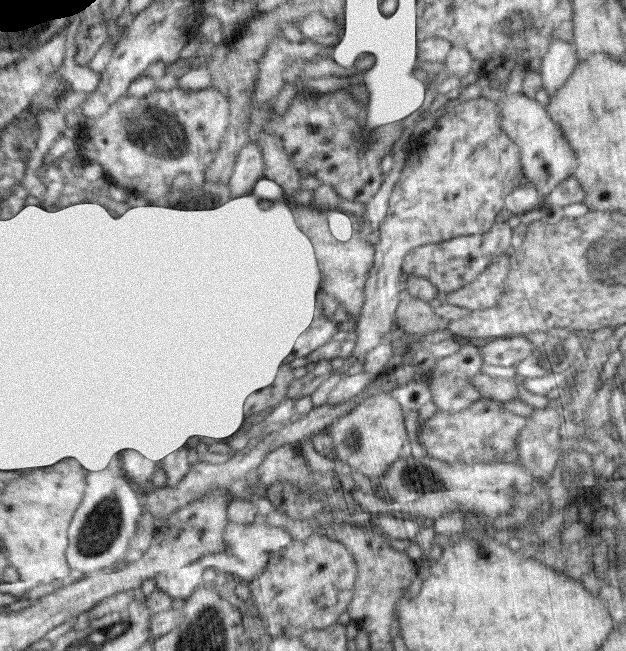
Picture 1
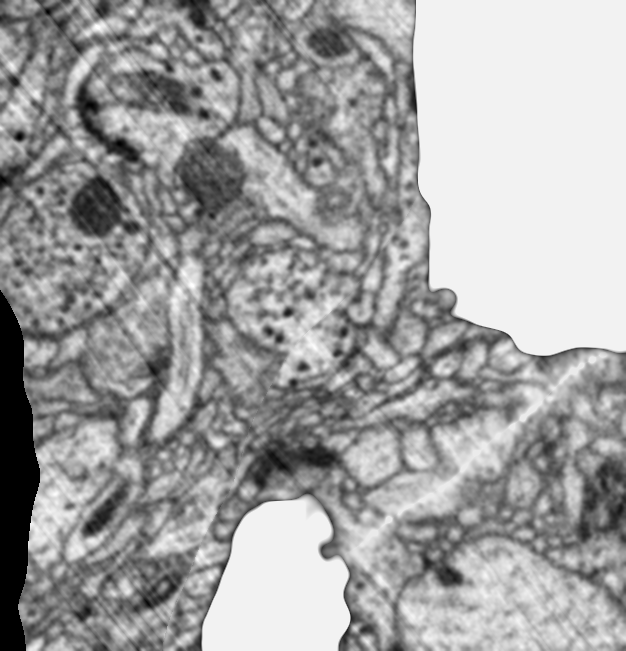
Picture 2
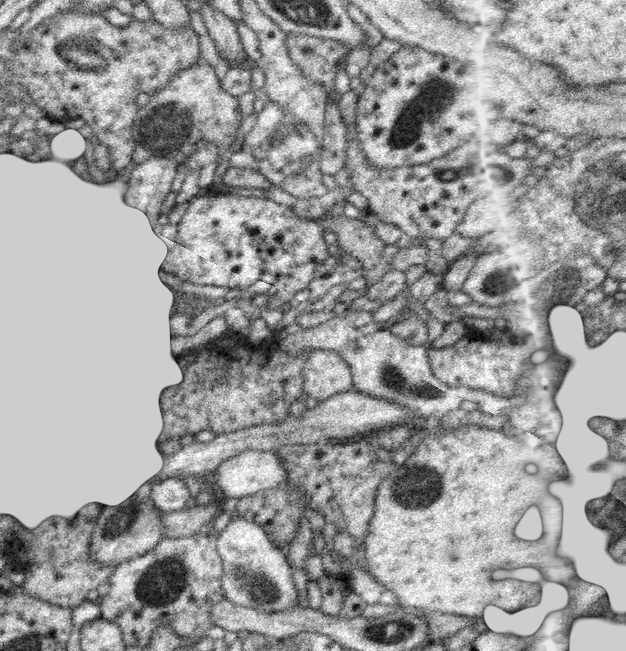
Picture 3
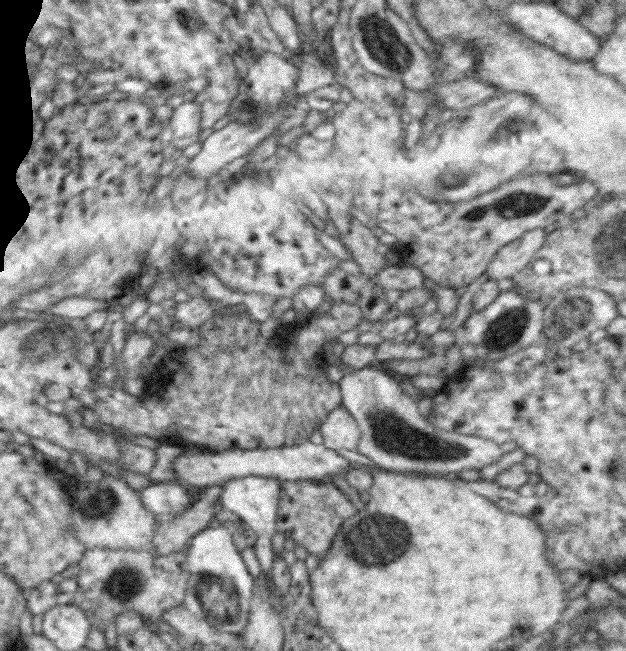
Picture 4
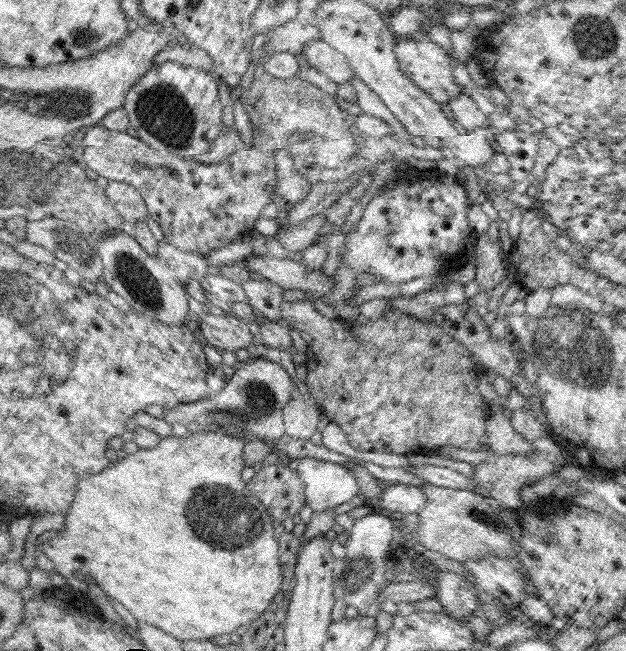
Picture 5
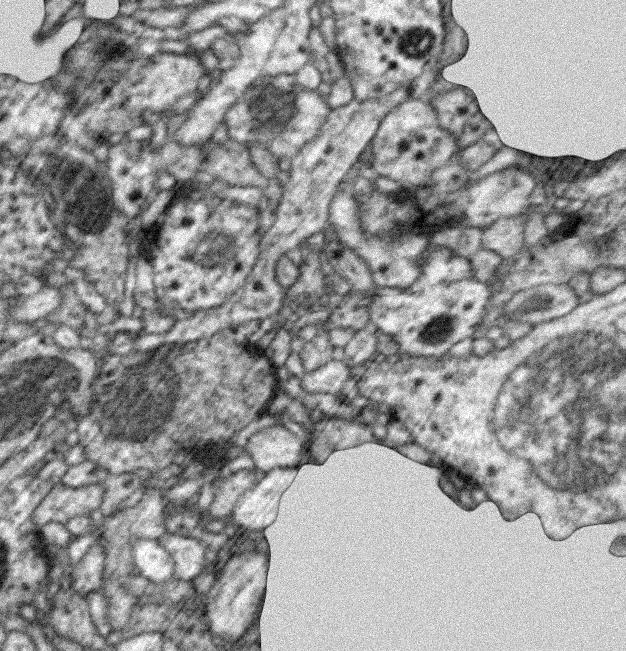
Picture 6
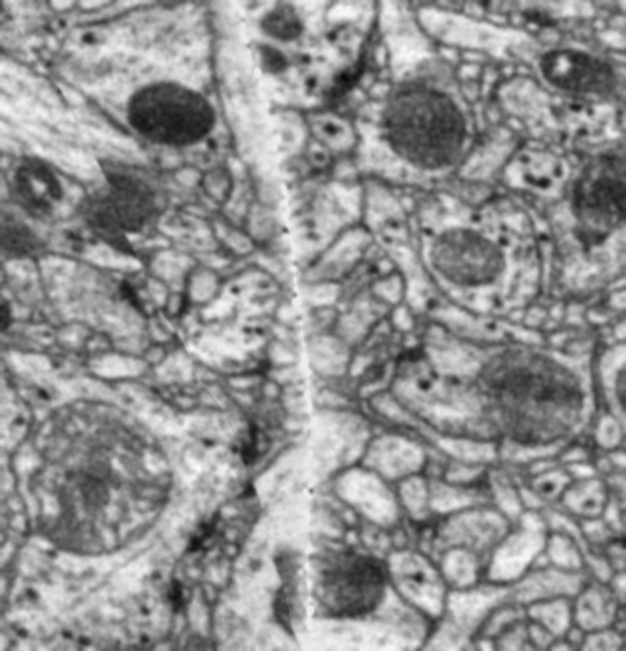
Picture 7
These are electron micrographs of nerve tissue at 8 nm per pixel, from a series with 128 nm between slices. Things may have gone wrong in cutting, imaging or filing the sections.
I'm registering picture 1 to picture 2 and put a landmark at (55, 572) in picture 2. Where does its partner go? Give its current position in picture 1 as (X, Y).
(29, 593)

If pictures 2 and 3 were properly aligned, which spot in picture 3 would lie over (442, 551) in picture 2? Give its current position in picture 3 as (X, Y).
(420, 462)

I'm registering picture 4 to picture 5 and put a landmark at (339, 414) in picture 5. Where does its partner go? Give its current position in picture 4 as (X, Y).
(294, 422)

